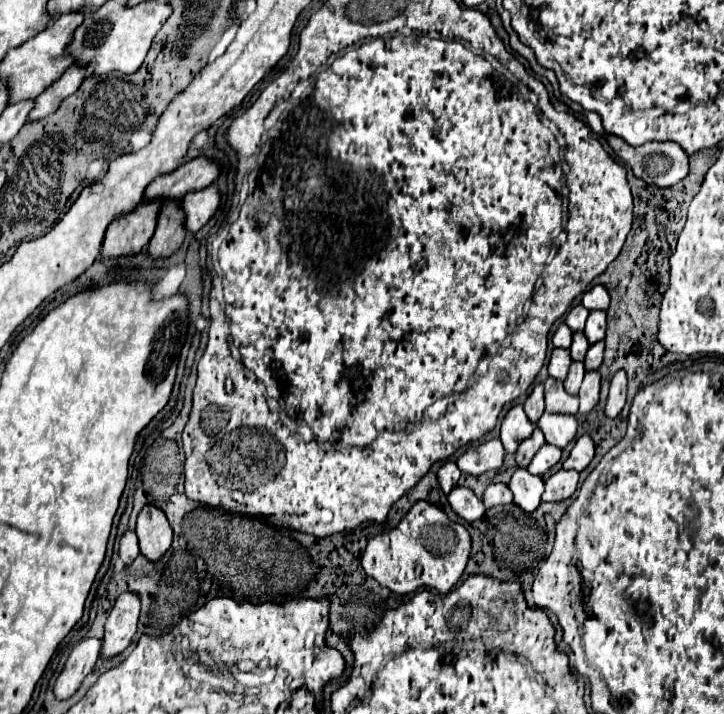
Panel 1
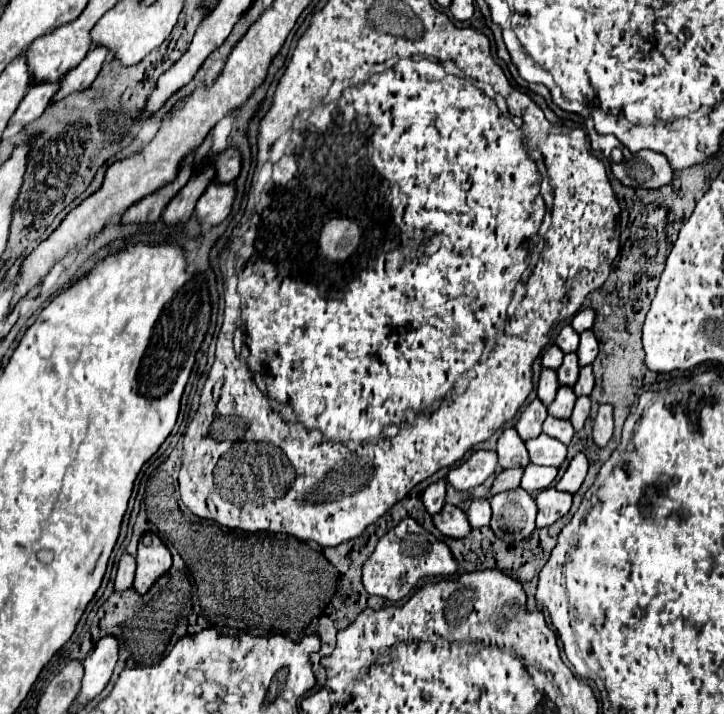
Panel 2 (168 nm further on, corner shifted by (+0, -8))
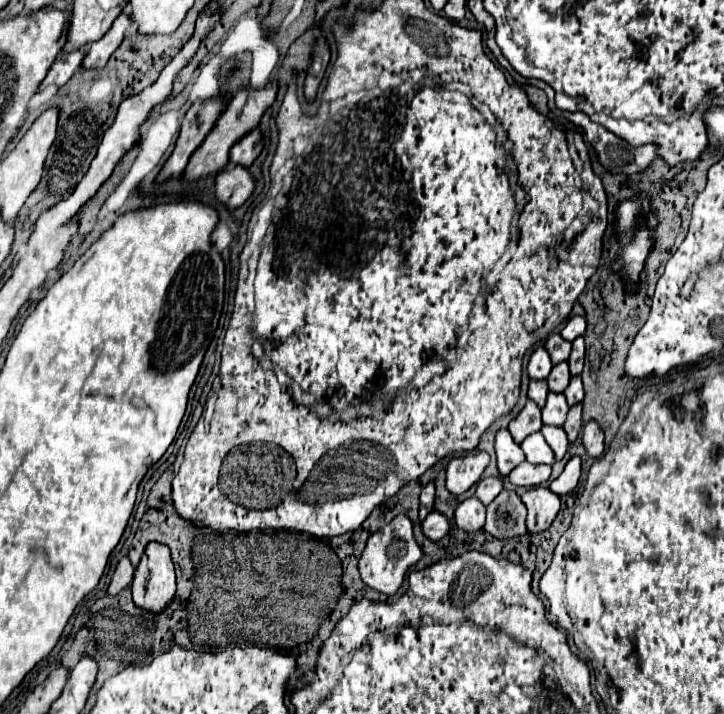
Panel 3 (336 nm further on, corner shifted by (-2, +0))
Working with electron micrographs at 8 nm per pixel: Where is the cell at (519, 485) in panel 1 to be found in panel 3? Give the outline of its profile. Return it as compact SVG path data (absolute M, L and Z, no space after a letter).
M502 491L488 505L484 529L496 539L512 539L528 533L526 505L516 491Z

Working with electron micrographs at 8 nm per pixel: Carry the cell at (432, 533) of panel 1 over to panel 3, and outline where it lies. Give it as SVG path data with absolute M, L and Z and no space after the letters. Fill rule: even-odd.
M398 515L394 517L386 527L382 527L380 531L376 531L368 543L366 543L366 549L360 557L360 575L362 575L362 581L384 593L384 595L396 595L396 591L402 587L404 583L404 577L408 573L408 567L416 565L420 559L424 557L424 549L418 545L418 541L414 539L414 529L412 529L412 521L408 519L408 515ZM402 537L402 539L398 539ZM392 541L404 541L404 549L400 549L398 553L390 553L390 547L392 547Z

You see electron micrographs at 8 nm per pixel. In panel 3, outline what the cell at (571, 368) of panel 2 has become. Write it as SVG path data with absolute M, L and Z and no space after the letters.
M562 361L558 365L554 365L552 373L548 375L548 387L554 393L562 393L570 383L570 369L568 369L568 361Z

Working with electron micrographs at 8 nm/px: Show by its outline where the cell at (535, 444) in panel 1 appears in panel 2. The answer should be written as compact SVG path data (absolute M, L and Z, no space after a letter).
M506 469L506 471L502 471L492 483L488 499L502 493L502 491L510 491L510 489L520 487L520 477L522 477L522 469Z

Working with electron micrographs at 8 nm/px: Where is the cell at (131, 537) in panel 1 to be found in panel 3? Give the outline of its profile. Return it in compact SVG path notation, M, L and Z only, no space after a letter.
M128 557L120 559L120 563L116 565L116 571L112 575L112 581L110 581L110 587L108 587L108 593L110 595L118 595L124 587L130 587L132 585L132 579L134 579L134 567L130 563Z

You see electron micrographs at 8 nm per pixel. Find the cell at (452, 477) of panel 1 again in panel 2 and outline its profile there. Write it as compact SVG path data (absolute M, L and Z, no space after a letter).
M436 481L432 483L424 493L422 493L422 501L424 501L424 507L430 515L436 515L440 513L440 509L444 507L444 495L446 495L446 481Z

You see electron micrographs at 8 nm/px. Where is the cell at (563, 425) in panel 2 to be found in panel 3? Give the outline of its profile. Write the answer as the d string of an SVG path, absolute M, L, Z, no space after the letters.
M544 425L542 427L542 435L544 439L550 443L550 447L554 449L556 453L556 459L562 459L564 453L568 451L568 437L566 437L566 431L562 427L554 427L554 425Z

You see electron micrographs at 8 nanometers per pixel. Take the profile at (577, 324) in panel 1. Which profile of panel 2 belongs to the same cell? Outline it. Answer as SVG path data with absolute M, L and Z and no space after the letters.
M570 325L562 327L562 331L558 333L556 341L554 341L556 347L562 349L562 353L574 353L578 349L578 333L574 333L574 329Z

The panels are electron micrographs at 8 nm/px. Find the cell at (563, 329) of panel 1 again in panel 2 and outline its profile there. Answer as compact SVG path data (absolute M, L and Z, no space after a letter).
M552 345L552 347L548 347L548 349L544 351L544 355L542 355L542 367L556 371L556 369L560 367L560 363L562 363L562 357L564 357L564 353L562 353L556 345Z

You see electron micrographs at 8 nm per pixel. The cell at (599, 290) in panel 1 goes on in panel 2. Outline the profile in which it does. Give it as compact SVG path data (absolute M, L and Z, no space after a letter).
M590 307L578 311L578 313L572 317L570 325L572 325L572 329L574 329L576 333L582 333L582 331L590 329L590 327L594 325L594 311L592 311Z

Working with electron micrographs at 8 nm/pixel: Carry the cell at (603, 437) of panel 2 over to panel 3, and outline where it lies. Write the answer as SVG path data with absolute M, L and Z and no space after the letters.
M594 419L584 425L582 443L586 447L586 455L590 455L594 459L598 459L604 453L604 431L600 429L600 425Z

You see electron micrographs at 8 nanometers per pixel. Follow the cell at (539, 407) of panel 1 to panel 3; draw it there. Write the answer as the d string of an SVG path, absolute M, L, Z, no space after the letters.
M528 401L526 407L510 421L508 431L512 433L516 443L522 443L522 439L534 431L540 431L542 427L542 415L540 415L540 407L534 401Z

